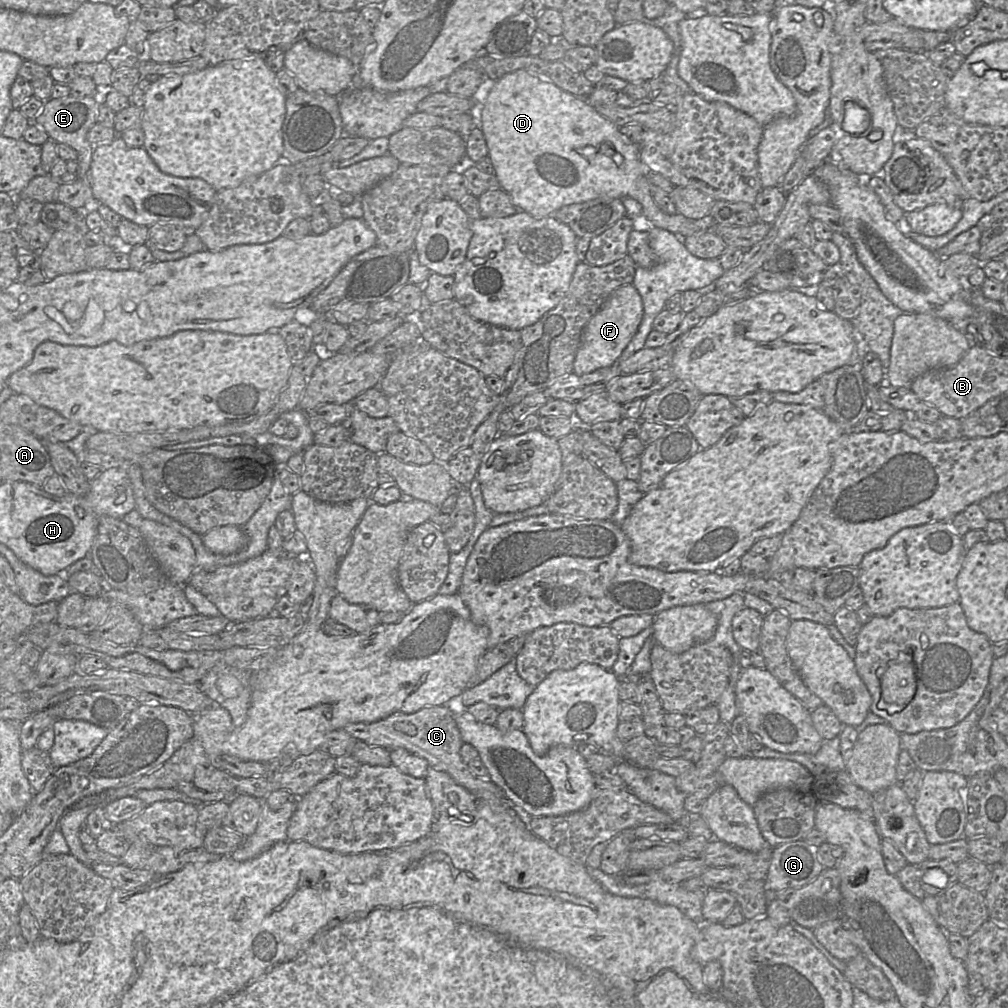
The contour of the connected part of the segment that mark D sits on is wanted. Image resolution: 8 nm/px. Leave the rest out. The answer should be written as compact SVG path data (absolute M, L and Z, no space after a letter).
M519 69L512 73L508 73L498 80L496 80L494 86L490 90L480 112L480 128L482 129L485 140L488 147L488 156L494 166L494 174L496 175L501 189L508 193L513 205L520 211L525 211L535 218L544 218L552 215L559 208L585 201L593 200L599 197L619 198L624 196L630 196L637 200L643 207L642 224L648 227L656 227L666 231L669 231L681 239L685 237L707 231L712 229L712 218L702 219L689 219L682 214L676 213L674 215L668 215L664 213L655 203L651 191L649 188L649 182L645 177L646 167L640 159L640 145L631 142L624 134L621 133L619 127L610 120L603 117L597 112L594 106L587 103L584 99L581 99L569 92L566 92L556 86L549 78L541 78L536 73L530 73L526 70Z

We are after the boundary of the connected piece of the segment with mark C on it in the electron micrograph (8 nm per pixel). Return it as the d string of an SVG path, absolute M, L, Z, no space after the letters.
M446 705L424 707L411 714L394 713L375 722L348 723L343 729L368 745L384 747L388 750L403 748L424 758L430 767L446 772L467 790L479 791L479 797L487 799L488 802L504 802L507 798L503 790L492 781L474 776L468 765L462 761L460 748L464 743L454 713Z

